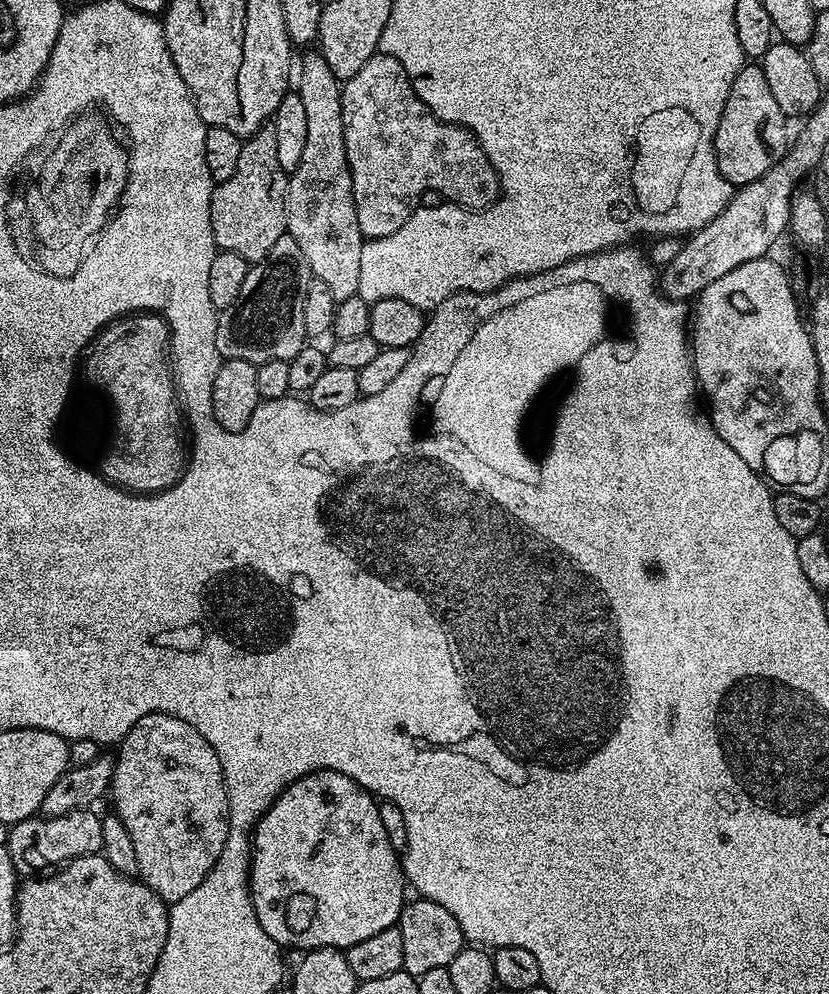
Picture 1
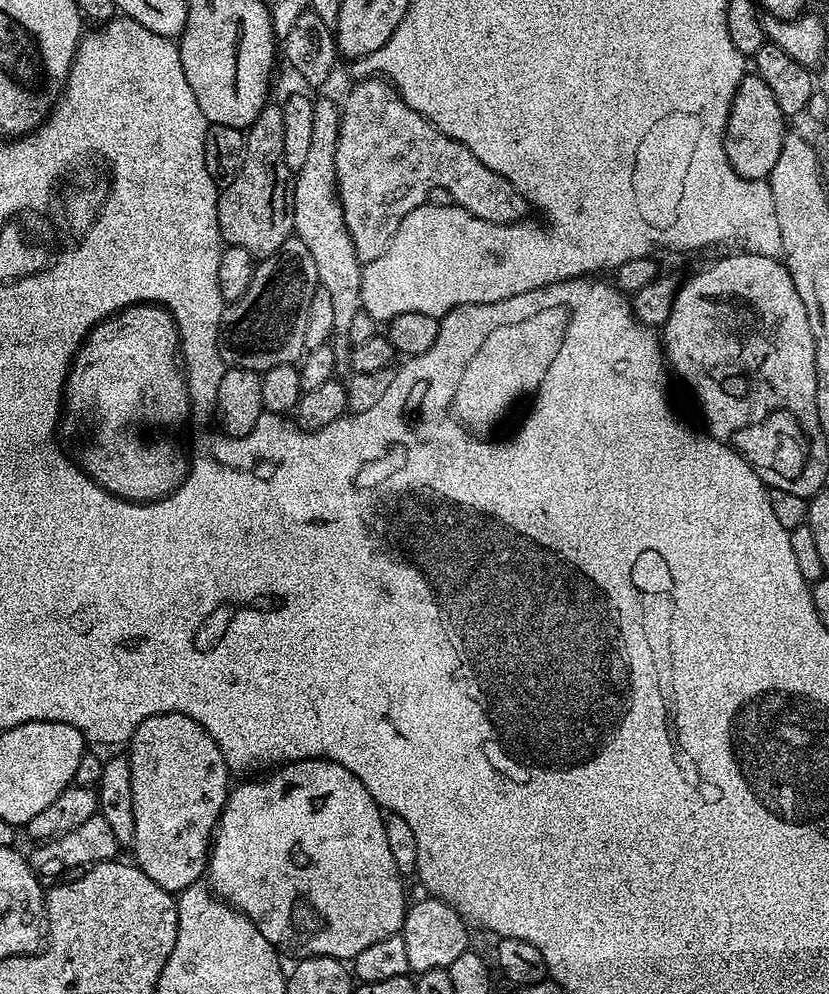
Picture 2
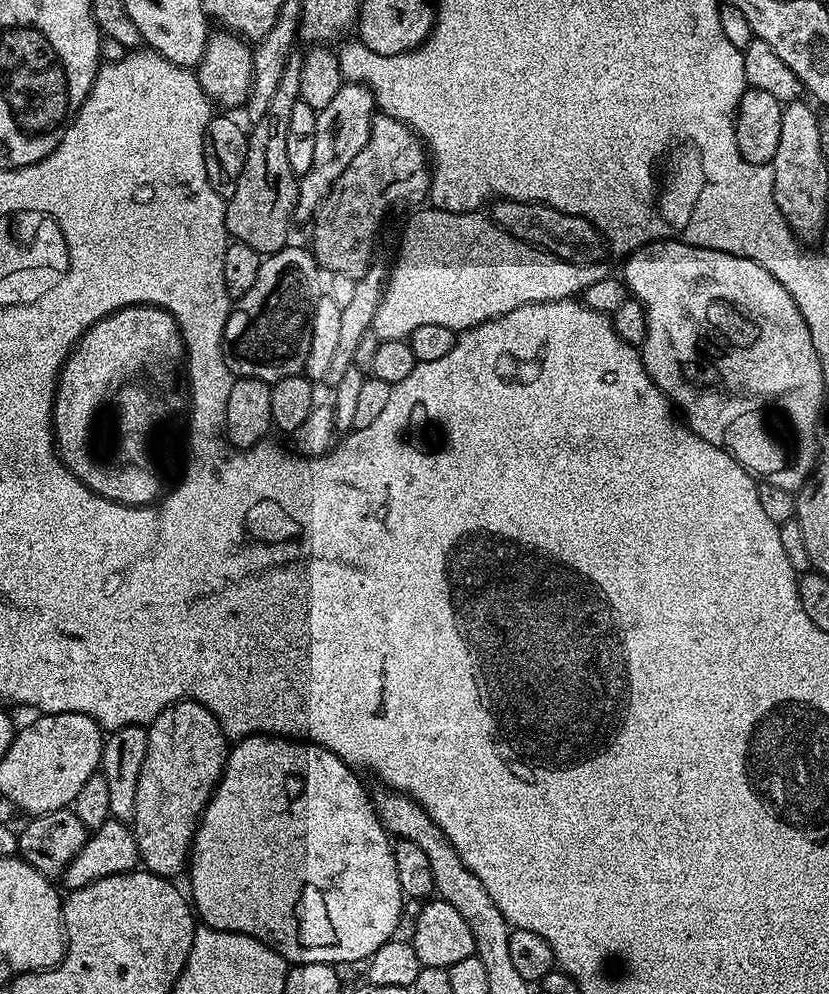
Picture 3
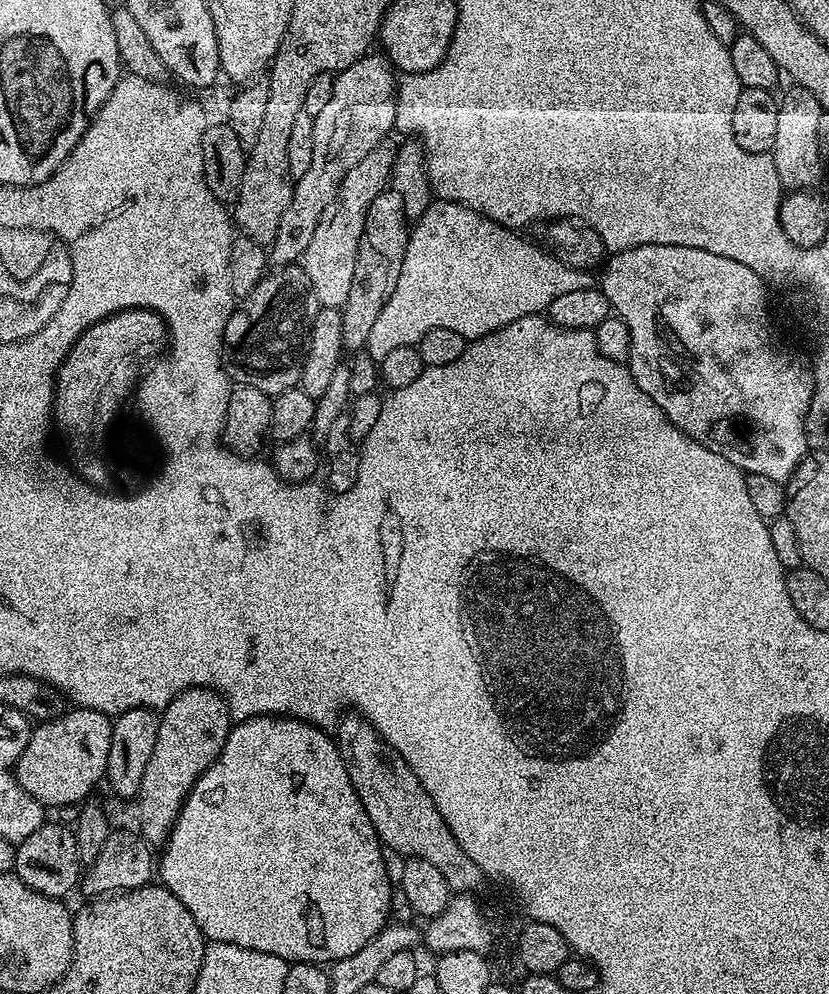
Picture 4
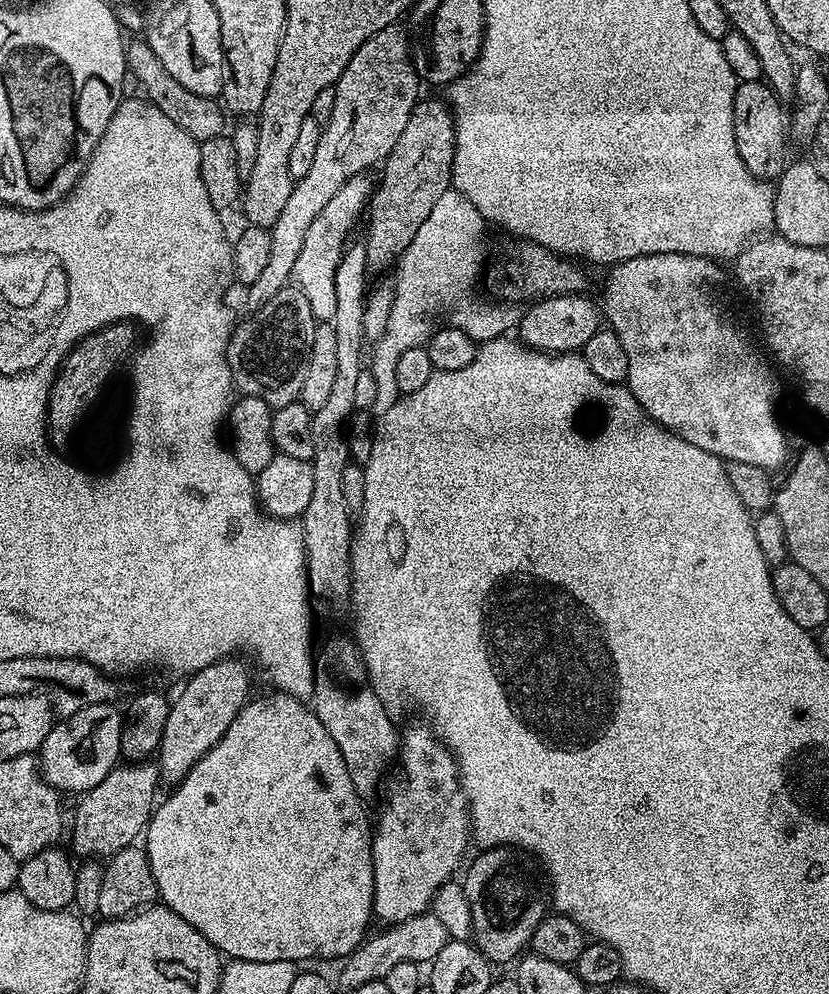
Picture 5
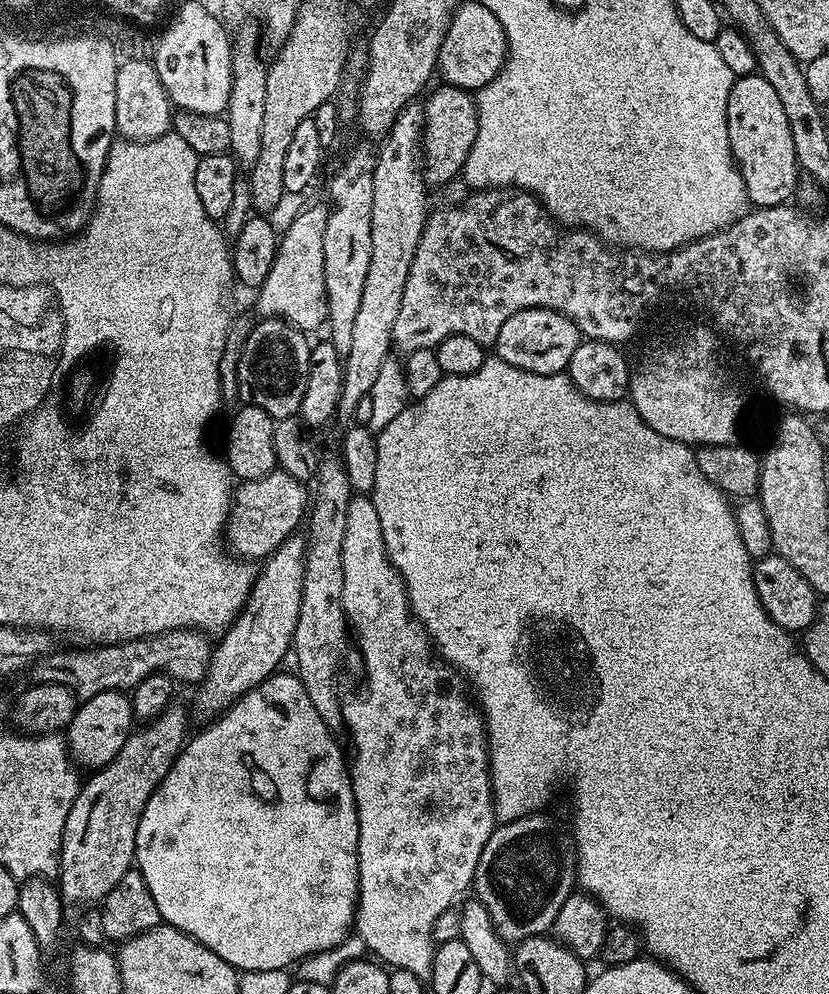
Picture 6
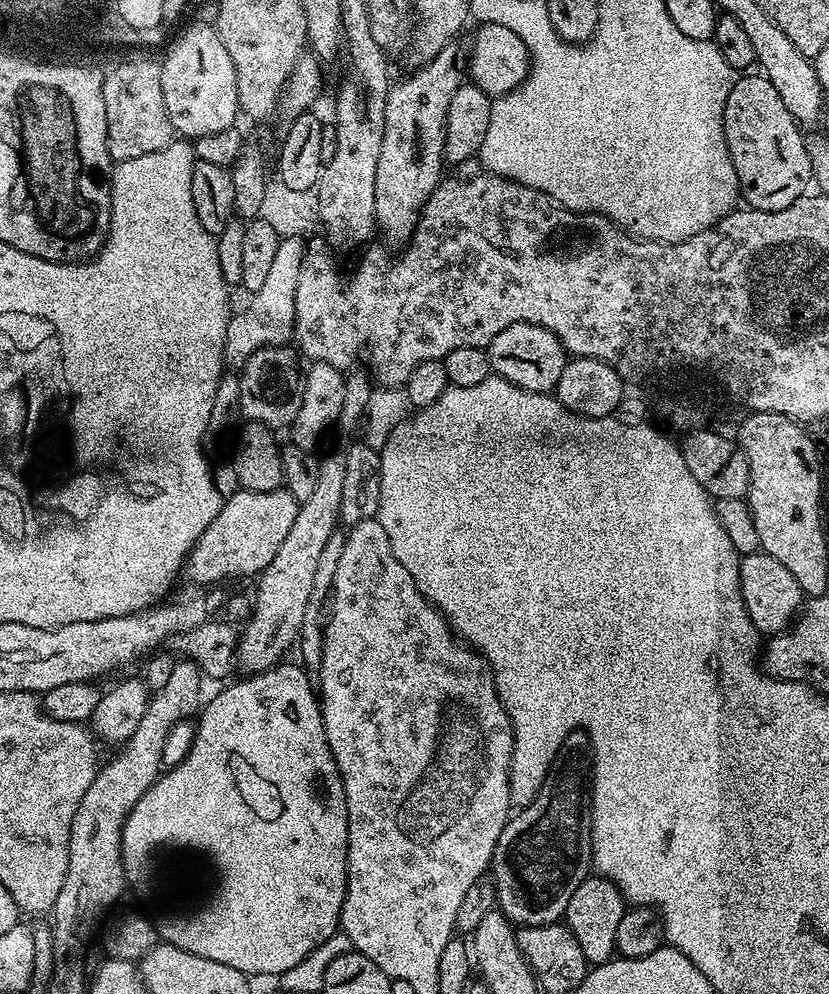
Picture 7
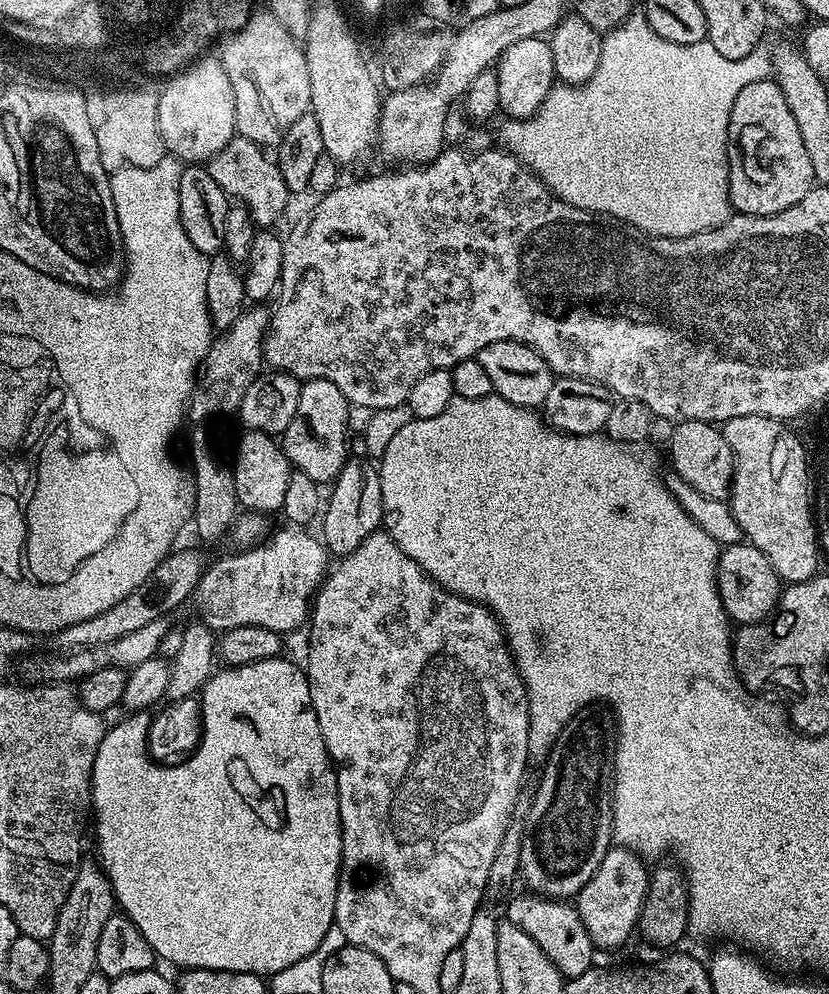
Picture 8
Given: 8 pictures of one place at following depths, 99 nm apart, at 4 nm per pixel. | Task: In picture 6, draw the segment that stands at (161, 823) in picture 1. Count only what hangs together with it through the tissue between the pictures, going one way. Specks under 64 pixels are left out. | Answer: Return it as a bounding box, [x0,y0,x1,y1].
[196,534,306,718]

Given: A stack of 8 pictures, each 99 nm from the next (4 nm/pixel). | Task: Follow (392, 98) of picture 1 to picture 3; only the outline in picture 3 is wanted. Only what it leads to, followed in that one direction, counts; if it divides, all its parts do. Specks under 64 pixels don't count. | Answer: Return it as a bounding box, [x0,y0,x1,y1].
[310,115,606,278]

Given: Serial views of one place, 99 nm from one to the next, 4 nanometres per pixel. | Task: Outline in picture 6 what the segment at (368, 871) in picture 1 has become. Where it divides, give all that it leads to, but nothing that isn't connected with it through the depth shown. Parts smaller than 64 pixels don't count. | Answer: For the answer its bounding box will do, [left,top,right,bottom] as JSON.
[135,674,360,972]

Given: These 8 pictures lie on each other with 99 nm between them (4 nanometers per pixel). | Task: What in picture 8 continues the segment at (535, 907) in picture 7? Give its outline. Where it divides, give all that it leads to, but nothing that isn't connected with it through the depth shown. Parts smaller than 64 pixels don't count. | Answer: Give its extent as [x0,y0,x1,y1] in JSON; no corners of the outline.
[519,707,614,901]

